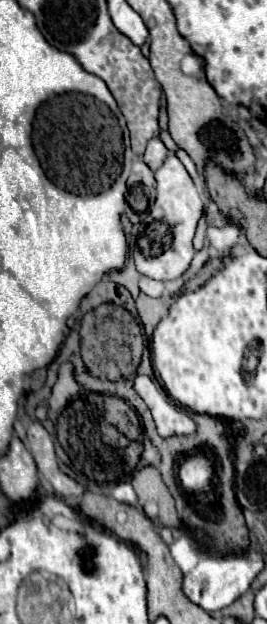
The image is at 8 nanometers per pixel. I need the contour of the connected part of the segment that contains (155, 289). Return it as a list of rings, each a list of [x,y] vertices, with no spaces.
[[[141,276],[141,280],[139,280],[139,288],[141,288],[145,294],[149,294],[149,296],[159,298],[159,296],[163,294],[163,290],[165,290],[165,284],[159,282],[159,280],[153,280],[153,278],[147,278],[147,276]]]

